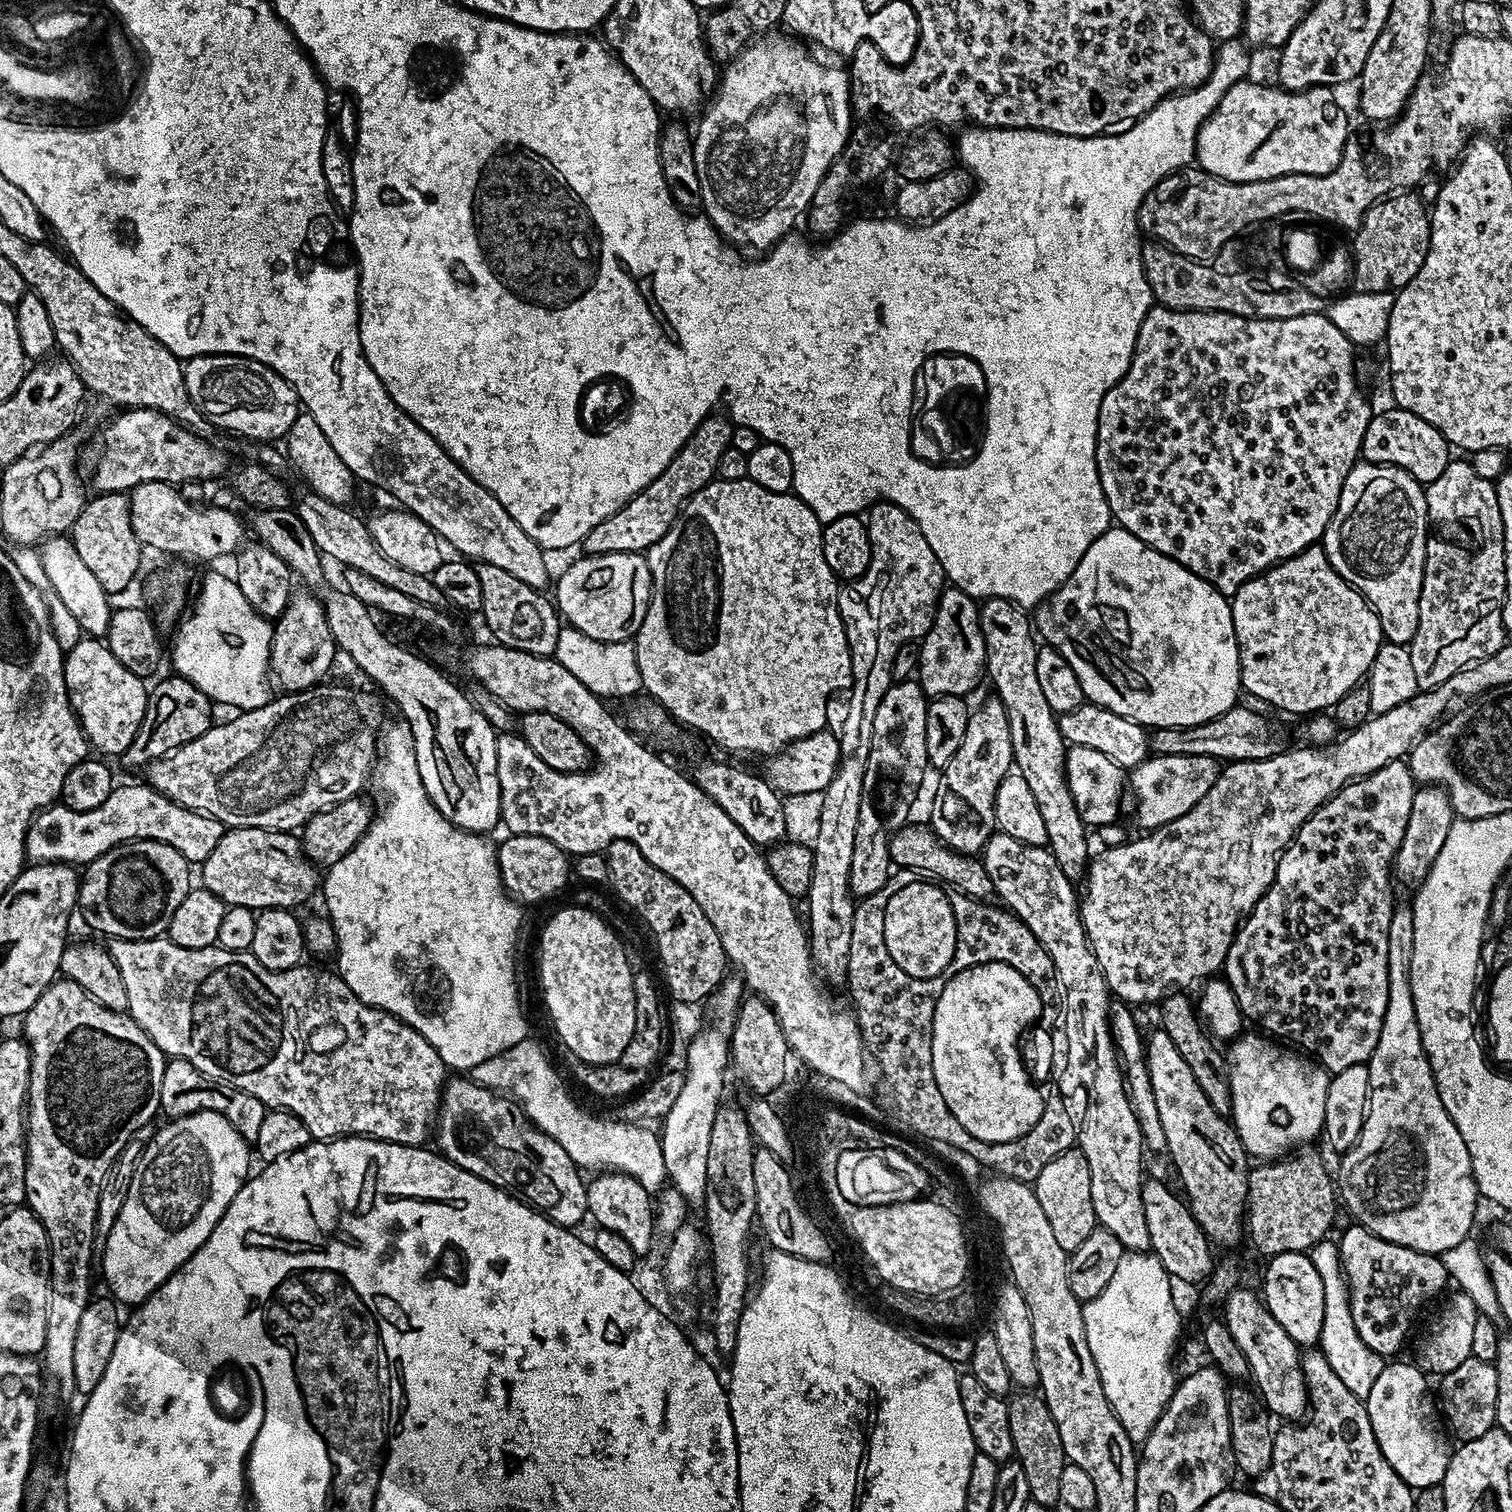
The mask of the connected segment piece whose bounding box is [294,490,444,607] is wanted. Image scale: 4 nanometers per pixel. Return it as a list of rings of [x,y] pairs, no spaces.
[[[304,490],[304,493],[301,496],[297,495],[294,500],[294,511],[298,514],[298,518],[302,518],[302,526],[310,530],[310,536],[323,557],[340,563],[341,567],[356,569],[360,573],[367,574],[370,578],[375,578],[378,582],[401,591],[402,594],[415,601],[441,607],[444,599],[431,577],[405,570],[402,566],[390,562],[374,543],[373,536],[368,530],[367,519],[363,515],[355,516],[350,509],[351,507],[343,504],[328,501],[311,490]]]

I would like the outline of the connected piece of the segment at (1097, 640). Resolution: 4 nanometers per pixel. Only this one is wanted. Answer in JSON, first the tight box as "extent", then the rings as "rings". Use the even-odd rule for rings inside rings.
{"extent":[1034,526,1242,730],"rings":[[[1113,526],[1095,537],[1090,550],[1082,554],[1082,562],[1078,562],[1074,574],[1070,574],[1070,578],[1057,592],[1052,592],[1043,603],[1037,605],[1034,615],[1034,626],[1039,637],[1042,640],[1046,639],[1043,641],[1055,648],[1058,654],[1062,654],[1070,670],[1078,674],[1078,682],[1084,691],[1085,701],[1102,706],[1106,710],[1114,710],[1114,714],[1122,714],[1122,718],[1130,718],[1149,730],[1166,726],[1189,728],[1205,724],[1226,714],[1226,710],[1237,707],[1239,700],[1236,699],[1242,696],[1240,647],[1234,634],[1234,618],[1229,597],[1224,596],[1214,586],[1210,586],[1210,582],[1198,578],[1198,574],[1186,570],[1186,566],[1174,562],[1174,558],[1166,558],[1166,554],[1146,546],[1146,542],[1142,542],[1122,527]]]}

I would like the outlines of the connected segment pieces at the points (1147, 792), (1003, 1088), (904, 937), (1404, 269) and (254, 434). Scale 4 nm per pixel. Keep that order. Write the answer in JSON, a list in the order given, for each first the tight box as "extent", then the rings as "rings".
[{"extent":[1130,755,1221,830],"rings":[[[1149,755],[1148,759],[1143,760],[1138,767],[1131,769],[1130,772],[1130,792],[1136,795],[1136,820],[1141,824],[1141,829],[1151,830],[1161,828],[1164,824],[1174,822],[1174,818],[1182,818],[1186,810],[1190,810],[1214,786],[1214,782],[1220,776],[1221,765],[1213,756],[1158,756]]]},{"extent":[932,963,1046,1144],"rings":[[[982,963],[975,965],[964,971],[955,972],[950,976],[950,980],[937,993],[935,1012],[933,1016],[933,1034],[932,1034],[932,1067],[934,1068],[934,1076],[938,1084],[938,1090],[942,1093],[942,1098],[950,1108],[950,1112],[954,1114],[958,1122],[966,1128],[968,1134],[974,1135],[979,1141],[997,1144],[998,1142],[1013,1141],[1014,1138],[1021,1137],[1026,1134],[1027,1130],[1033,1129],[1039,1118],[1046,1114],[1044,1108],[1044,1098],[1037,1089],[1037,1083],[1030,1077],[1021,1054],[1022,1037],[1028,1029],[1031,1029],[1039,1020],[1037,1020],[1044,1007],[1044,1001],[1034,986],[1030,985],[1029,980],[1018,970],[1014,970],[1008,963]]]},{"extent":[884,880,957,981],"rings":[[[917,880],[887,900],[884,940],[895,966],[912,980],[931,981],[946,972],[957,946],[957,920],[947,891],[933,881]]]},{"extent":[1350,193,1430,293],"rings":[[[1395,193],[1369,207],[1353,235],[1353,275],[1350,282],[1353,293],[1387,292],[1408,285],[1426,260],[1430,232],[1430,214],[1417,193]]]},{"extent":[184,356,302,442],"rings":[[[195,356],[184,364],[184,385],[192,405],[217,429],[249,436],[252,442],[280,442],[285,439],[297,415],[302,412],[296,392],[274,370],[245,356]]]}]

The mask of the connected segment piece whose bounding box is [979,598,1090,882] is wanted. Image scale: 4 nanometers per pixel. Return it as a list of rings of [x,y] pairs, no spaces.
[[[988,598],[983,603],[979,605],[979,610],[980,629],[986,646],[986,676],[992,679],[996,687],[995,699],[1002,702],[1010,722],[1015,771],[1026,778],[1034,799],[1038,801],[1038,810],[1042,810],[1042,822],[1046,825],[1047,847],[1058,862],[1062,874],[1066,874],[1070,881],[1083,881],[1090,863],[1089,829],[1078,814],[1078,806],[1074,806],[1068,775],[1064,773],[1066,745],[1060,733],[1058,713],[1050,706],[1050,702],[1046,702],[1042,685],[1038,682],[1038,640],[1033,625],[1029,617],[1028,620],[1024,617],[1027,616],[1025,609],[1010,600]]]

